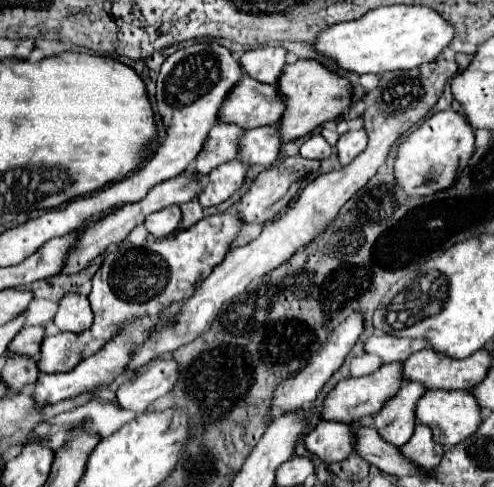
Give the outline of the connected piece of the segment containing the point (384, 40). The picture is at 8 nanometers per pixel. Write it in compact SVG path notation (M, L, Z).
M384 6L366 12L358 20L338 22L324 28L322 32L316 34L314 50L320 56L326 56L332 62L336 62L340 70L354 74L382 74L388 70L408 70L416 68L416 64L428 64L438 58L438 54L446 48L450 40L452 40L452 26L446 20L442 20L442 16L436 16L436 10L424 6Z

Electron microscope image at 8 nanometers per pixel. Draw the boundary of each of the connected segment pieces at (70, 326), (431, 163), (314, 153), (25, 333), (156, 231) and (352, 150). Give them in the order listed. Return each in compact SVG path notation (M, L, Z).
M76 292L64 294L58 306L58 312L54 316L54 324L60 330L68 330L68 332L88 330L92 324L92 310L90 310L88 296L82 296Z
M452 110L438 112L428 120L424 120L424 124L398 146L394 160L396 184L408 196L428 196L442 192L456 182L458 174L472 158L472 152L474 152L474 132L472 128L468 128L468 122L464 122L464 116Z
M312 134L300 148L300 156L302 158L316 158L316 160L324 160L332 154L332 148L328 146L328 142L320 136L320 134Z
M26 326L14 336L14 340L8 346L8 352L38 358L40 356L40 344L42 344L44 336L46 336L44 326Z
M168 206L166 210L160 210L156 214L150 214L146 216L144 220L144 226L146 230L156 236L156 238L164 238L168 234L172 234L178 224L180 224L180 218L182 218L182 212L178 206Z
M364 128L340 136L340 140L336 142L336 156L338 156L340 166L350 164L366 148L366 142L368 142L368 136Z

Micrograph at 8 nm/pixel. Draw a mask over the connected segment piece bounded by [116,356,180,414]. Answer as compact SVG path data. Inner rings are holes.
M160 356L140 368L128 382L118 388L118 402L122 408L136 414L146 412L150 404L166 396L180 376L180 366L172 356Z

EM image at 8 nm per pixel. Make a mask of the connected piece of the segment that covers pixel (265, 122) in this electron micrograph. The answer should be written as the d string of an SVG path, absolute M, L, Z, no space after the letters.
M242 76L242 80L224 98L218 112L218 122L236 124L242 130L250 130L276 124L282 112L284 102L280 100L276 86L260 84L250 76Z

